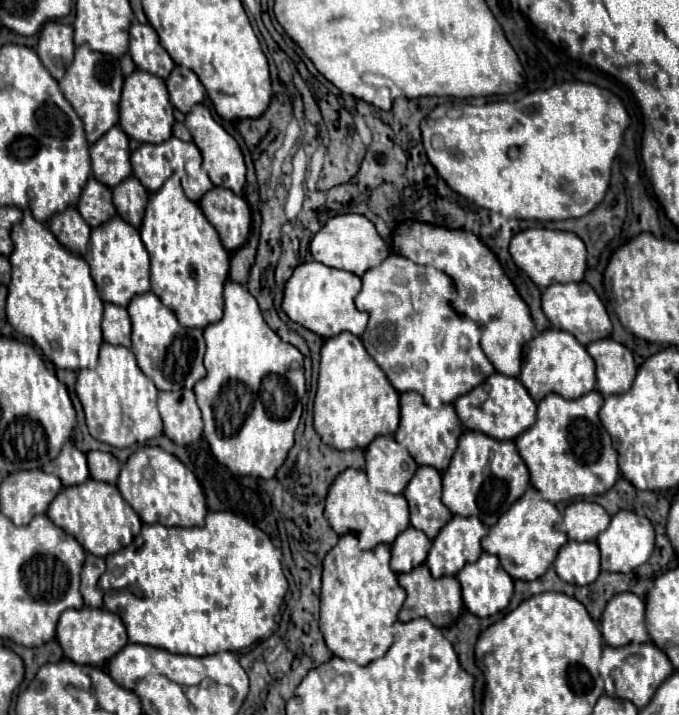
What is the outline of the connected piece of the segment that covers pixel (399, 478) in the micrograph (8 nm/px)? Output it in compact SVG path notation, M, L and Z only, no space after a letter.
M393 435L373 439L365 449L365 459L369 485L377 491L403 493L405 485L417 471L417 463Z

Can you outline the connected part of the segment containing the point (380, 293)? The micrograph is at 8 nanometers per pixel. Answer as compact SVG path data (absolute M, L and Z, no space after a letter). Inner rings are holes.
M389 255L361 279L363 289L355 297L355 305L361 311L369 311L369 325L361 341L399 393L417 391L427 405L437 407L441 403L453 403L461 393L469 393L489 373L495 373L479 345L479 327L471 321L461 321L449 307L449 301L457 297L449 277L435 269L417 267L405 257ZM385 321L399 329L391 345L381 343L385 337L381 339L377 335L377 325Z

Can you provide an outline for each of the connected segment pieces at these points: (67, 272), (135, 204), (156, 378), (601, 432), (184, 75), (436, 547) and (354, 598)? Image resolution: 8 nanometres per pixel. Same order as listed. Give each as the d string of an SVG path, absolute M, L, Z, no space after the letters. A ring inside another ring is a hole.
M23 209L23 219L11 229L11 241L13 241L13 253L9 255L11 283L5 305L7 321L17 333L29 337L43 351L43 355L55 363L55 367L73 371L85 367L95 369L99 347L107 342L103 340L101 329L104 302L97 293L97 287L93 285L87 261L65 249L57 241L57 237L53 237L49 227L31 215L31 209Z
M127 177L117 187L113 187L113 203L119 217L125 217L135 229L141 227L141 217L149 199L149 191L137 181L137 177Z
M151 291L135 295L127 307L133 333L131 333L131 351L137 357L141 371L155 383L159 391L177 391L177 389L193 389L193 385L205 377L203 355L205 341L201 329L187 329L179 325L177 317L161 305L159 297Z
M589 391L579 399L549 393L537 405L537 421L515 439L517 451L529 469L531 485L545 501L557 503L601 495L619 479L617 451L611 447L609 433L599 421L601 405L603 395L599 391Z
M177 65L165 83L169 91L169 101L185 115L193 109L193 105L201 103L205 97L205 89L199 77L187 67Z
M455 515L433 539L425 565L433 577L457 575L467 563L477 561L483 553L481 541L487 527L477 517Z
M347 533L339 537L339 543L325 555L322 563L321 631L327 647L341 659L351 659L359 665L381 657L391 645L391 625L397 621L397 613L405 601L405 591L398 583L397 575L389 567L389 547L377 545L371 551L361 551L357 537Z

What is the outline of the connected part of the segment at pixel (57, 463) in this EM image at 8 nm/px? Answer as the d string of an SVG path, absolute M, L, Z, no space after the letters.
M67 441L63 445L61 453L53 461L49 461L43 469L47 473L53 473L53 475L61 477L63 485L79 485L81 481L89 479L85 453L79 451L71 441Z

